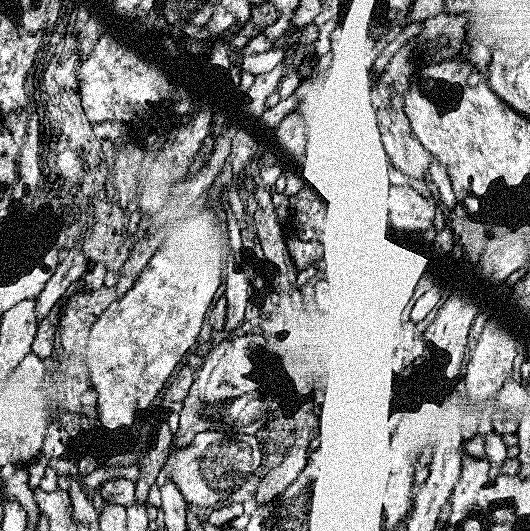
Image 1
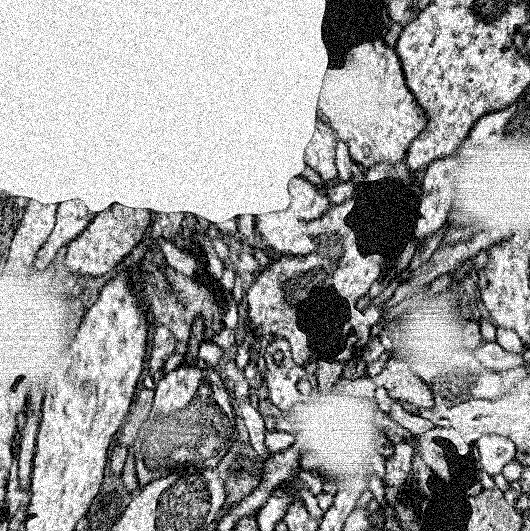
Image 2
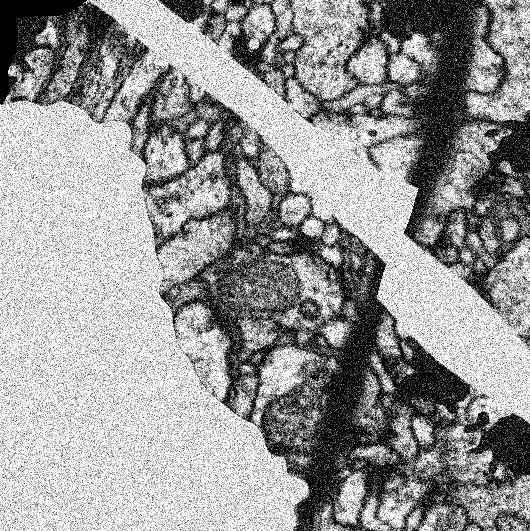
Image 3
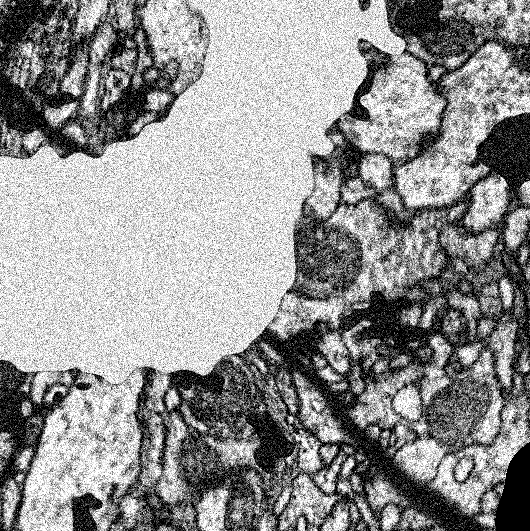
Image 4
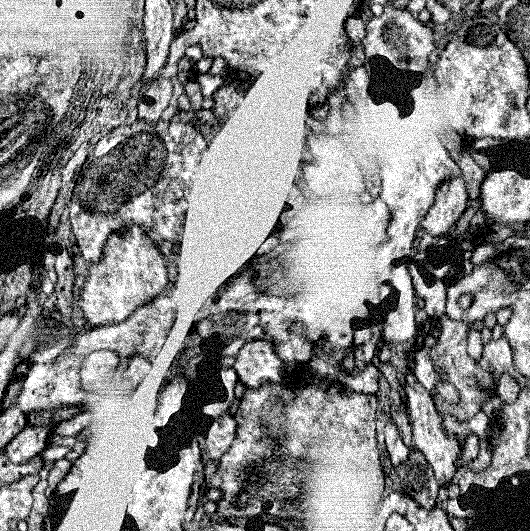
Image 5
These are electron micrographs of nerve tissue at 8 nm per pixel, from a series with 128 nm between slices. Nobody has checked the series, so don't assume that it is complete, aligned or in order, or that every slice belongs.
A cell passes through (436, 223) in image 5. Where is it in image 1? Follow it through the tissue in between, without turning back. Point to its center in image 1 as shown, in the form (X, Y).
(443, 38)

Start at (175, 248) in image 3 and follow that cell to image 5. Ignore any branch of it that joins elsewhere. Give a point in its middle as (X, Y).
(134, 267)

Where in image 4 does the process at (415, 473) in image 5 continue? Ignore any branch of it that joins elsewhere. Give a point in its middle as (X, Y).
(326, 478)

